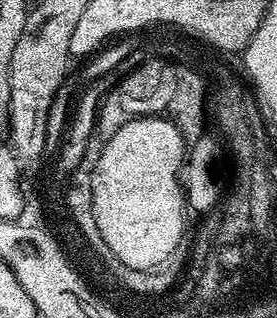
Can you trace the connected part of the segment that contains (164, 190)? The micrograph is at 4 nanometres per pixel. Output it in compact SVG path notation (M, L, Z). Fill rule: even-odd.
M143 116L134 118L126 122L123 127L114 134L111 142L107 142L104 150L99 154L97 165L91 173L93 181L91 182L91 190L93 191L93 209L95 210L95 224L98 226L99 234L103 234L103 242L105 247L111 251L112 254L119 258L121 264L131 267L132 264L138 266L143 265L148 260L154 260L161 256L165 256L165 252L169 248L173 248L179 238L184 237L185 232L185 214L187 215L187 205L185 200L185 193L182 192L180 186L180 168L183 161L186 159L187 145L185 139L179 134L176 124L170 120L164 119L160 116Z

